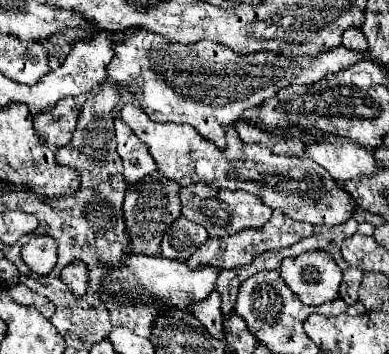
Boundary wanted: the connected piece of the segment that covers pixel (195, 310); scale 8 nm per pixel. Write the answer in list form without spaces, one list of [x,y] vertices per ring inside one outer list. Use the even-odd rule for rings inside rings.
[[[216,290],[208,294],[204,300],[194,302],[190,308],[192,314],[208,328],[208,332],[214,338],[222,338],[222,312],[220,312],[220,298]]]

